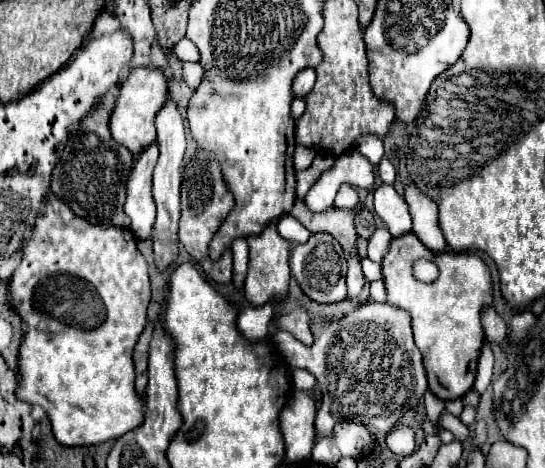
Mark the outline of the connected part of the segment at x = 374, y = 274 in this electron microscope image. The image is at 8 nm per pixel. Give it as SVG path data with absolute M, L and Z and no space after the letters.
M369 258L361 260L361 264L363 264L363 276L365 276L367 282L381 280L381 264L377 264L377 262L369 260Z

